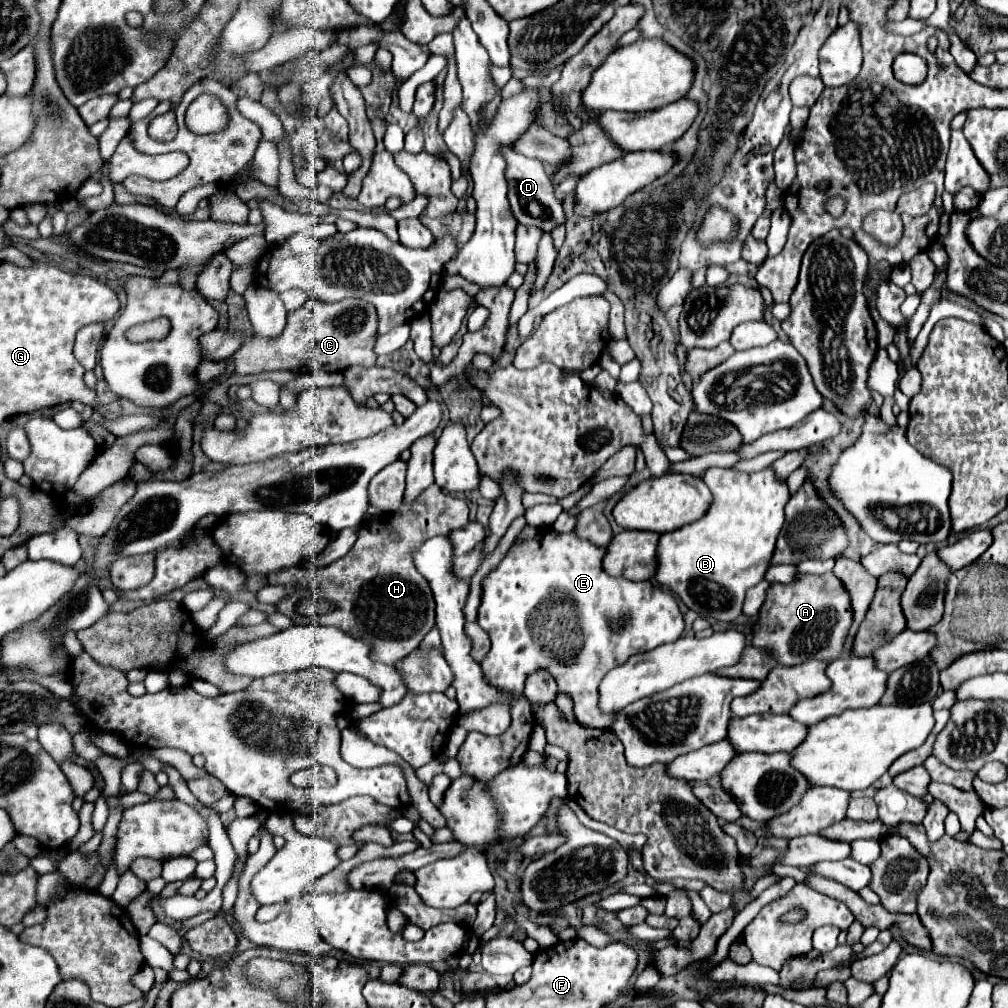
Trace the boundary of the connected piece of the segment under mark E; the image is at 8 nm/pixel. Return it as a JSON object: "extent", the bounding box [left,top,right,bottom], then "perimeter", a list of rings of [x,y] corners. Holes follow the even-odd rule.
{"extent":[442,529,684,759],"perimeter":[[[550,529],[542,531],[534,537],[524,541],[522,545],[510,547],[508,555],[502,563],[484,579],[482,583],[482,605],[478,609],[478,625],[490,635],[490,651],[480,663],[484,667],[484,681],[488,681],[496,691],[500,691],[506,699],[498,701],[496,705],[488,705],[488,709],[476,709],[476,713],[468,713],[468,717],[458,717],[456,725],[452,727],[442,755],[446,759],[456,757],[460,745],[464,743],[470,731],[486,733],[486,735],[500,735],[510,727],[510,701],[518,701],[523,695],[524,679],[528,673],[536,669],[548,669],[558,689],[566,691],[574,699],[574,711],[578,721],[584,727],[598,727],[608,729],[614,723],[612,715],[604,715],[598,709],[598,683],[600,679],[612,669],[628,661],[630,655],[646,653],[658,645],[676,641],[684,629],[682,615],[678,611],[676,599],[662,591],[660,585],[652,581],[628,581],[622,577],[610,577],[602,571],[600,561],[604,557],[604,547],[596,547],[586,539],[576,537],[574,533],[552,533]],[[606,619],[622,619],[626,621],[620,633],[612,633],[608,629]]]}

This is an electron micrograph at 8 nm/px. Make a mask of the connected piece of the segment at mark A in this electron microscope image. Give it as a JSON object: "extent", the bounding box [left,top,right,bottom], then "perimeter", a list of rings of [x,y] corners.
{"extent":[752,573,850,665],"perimeter":[[[834,573],[796,575],[790,583],[772,583],[768,587],[758,621],[752,625],[752,645],[772,651],[780,665],[800,665],[810,659],[830,663],[840,659],[850,625],[848,593]]]}

